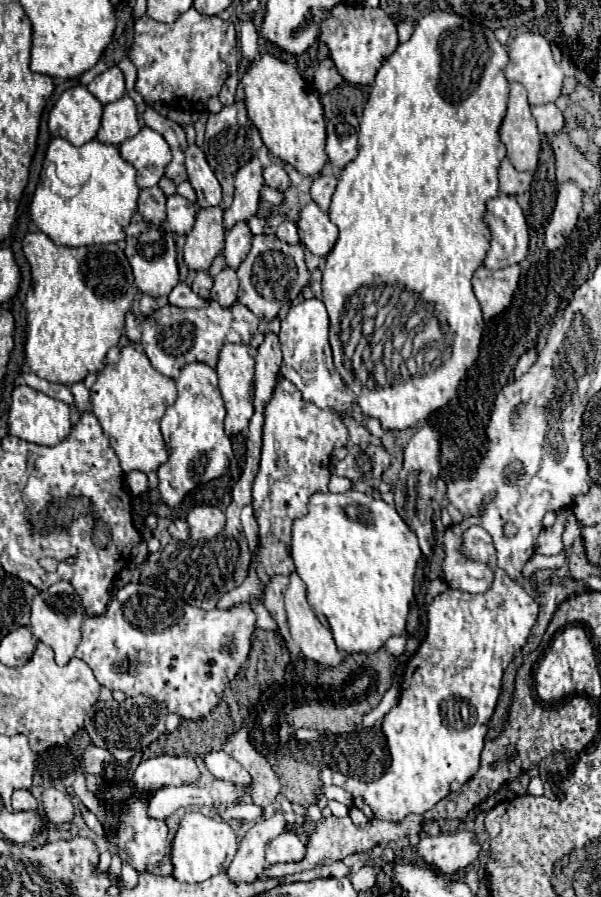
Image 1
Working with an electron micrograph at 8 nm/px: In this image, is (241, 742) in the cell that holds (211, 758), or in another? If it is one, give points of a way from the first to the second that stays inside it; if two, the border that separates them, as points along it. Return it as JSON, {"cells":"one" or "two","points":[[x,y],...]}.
{"cells":"two","points":[[223,750],[248,770],[248,773],[252,776],[250,784]]}

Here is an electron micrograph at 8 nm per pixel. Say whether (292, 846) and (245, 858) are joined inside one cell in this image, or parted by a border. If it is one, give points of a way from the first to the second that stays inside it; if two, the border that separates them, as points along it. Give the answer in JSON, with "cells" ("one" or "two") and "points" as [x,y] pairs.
{"cells":"two","points":[[268,865],[265,862],[265,850],[270,841],[284,833],[291,832]]}

